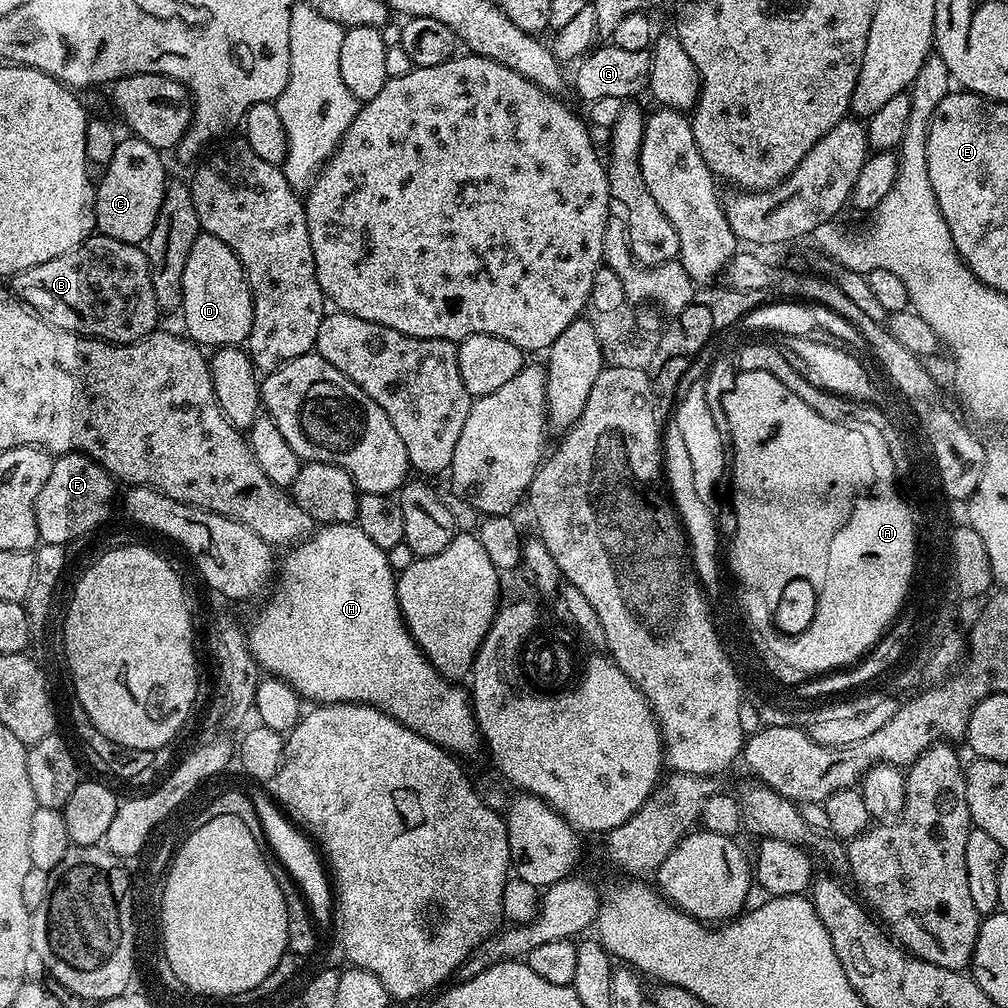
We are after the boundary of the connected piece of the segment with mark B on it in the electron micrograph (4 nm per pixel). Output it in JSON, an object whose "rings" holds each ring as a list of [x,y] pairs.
{"rings":[[[99,234],[89,236],[74,246],[74,250],[66,250],[66,254],[58,254],[58,258],[50,258],[50,262],[42,262],[42,266],[30,266],[30,270],[16,272],[10,278],[10,287],[13,296],[24,307],[31,308],[53,328],[107,340],[109,344],[134,344],[137,340],[147,338],[157,331],[156,319],[162,316],[162,311],[155,302],[145,249]]]}

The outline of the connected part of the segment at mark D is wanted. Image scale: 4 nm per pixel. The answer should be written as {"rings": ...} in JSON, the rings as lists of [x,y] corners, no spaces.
{"rings":[[[201,231],[190,248],[182,273],[180,308],[184,312],[183,331],[187,339],[201,346],[212,344],[213,349],[220,349],[228,345],[243,345],[248,339],[250,326],[254,322],[254,302],[248,285],[248,273],[238,262],[234,250],[208,232]]]}

